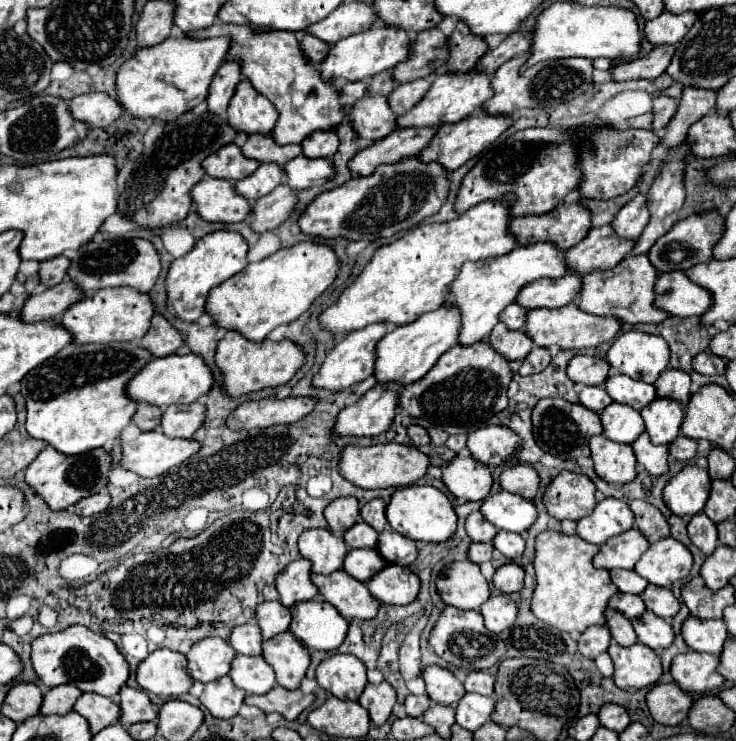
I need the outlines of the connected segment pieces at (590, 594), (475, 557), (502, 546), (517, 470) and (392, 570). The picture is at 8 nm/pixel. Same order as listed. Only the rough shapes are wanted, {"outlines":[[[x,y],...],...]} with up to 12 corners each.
{"outlines":[[[536,536],[538,620],[584,632],[618,592],[596,544]],[[470,544],[468,558],[482,564],[492,558],[490,544]],[[500,530],[492,546],[506,558],[524,552],[520,534]],[[526,464],[500,474],[506,492],[532,500],[538,474]],[[388,564],[366,582],[382,604],[410,604],[420,580]]]}

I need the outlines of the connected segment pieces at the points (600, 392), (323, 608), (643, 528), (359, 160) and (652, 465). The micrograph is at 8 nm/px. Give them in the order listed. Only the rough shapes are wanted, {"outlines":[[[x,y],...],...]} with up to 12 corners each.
{"outlines":[[[584,386],[580,404],[602,412],[612,400],[602,386]],[[326,600],[290,608],[308,650],[336,650],[348,620]],[[630,502],[636,528],[650,540],[670,536],[666,518],[652,504]],[[398,128],[350,160],[370,176],[380,164],[420,154],[438,128]],[[646,432],[632,444],[636,460],[652,474],[668,472],[668,446]]]}

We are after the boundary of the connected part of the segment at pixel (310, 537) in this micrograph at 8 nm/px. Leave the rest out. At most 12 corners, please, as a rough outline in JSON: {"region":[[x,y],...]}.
{"region":[[306,530],[300,556],[312,572],[342,566],[346,544],[330,530]]}

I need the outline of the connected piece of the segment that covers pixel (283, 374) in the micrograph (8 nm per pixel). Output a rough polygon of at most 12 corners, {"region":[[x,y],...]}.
{"region":[[228,330],[216,364],[230,396],[286,384],[306,362],[292,340]]}

